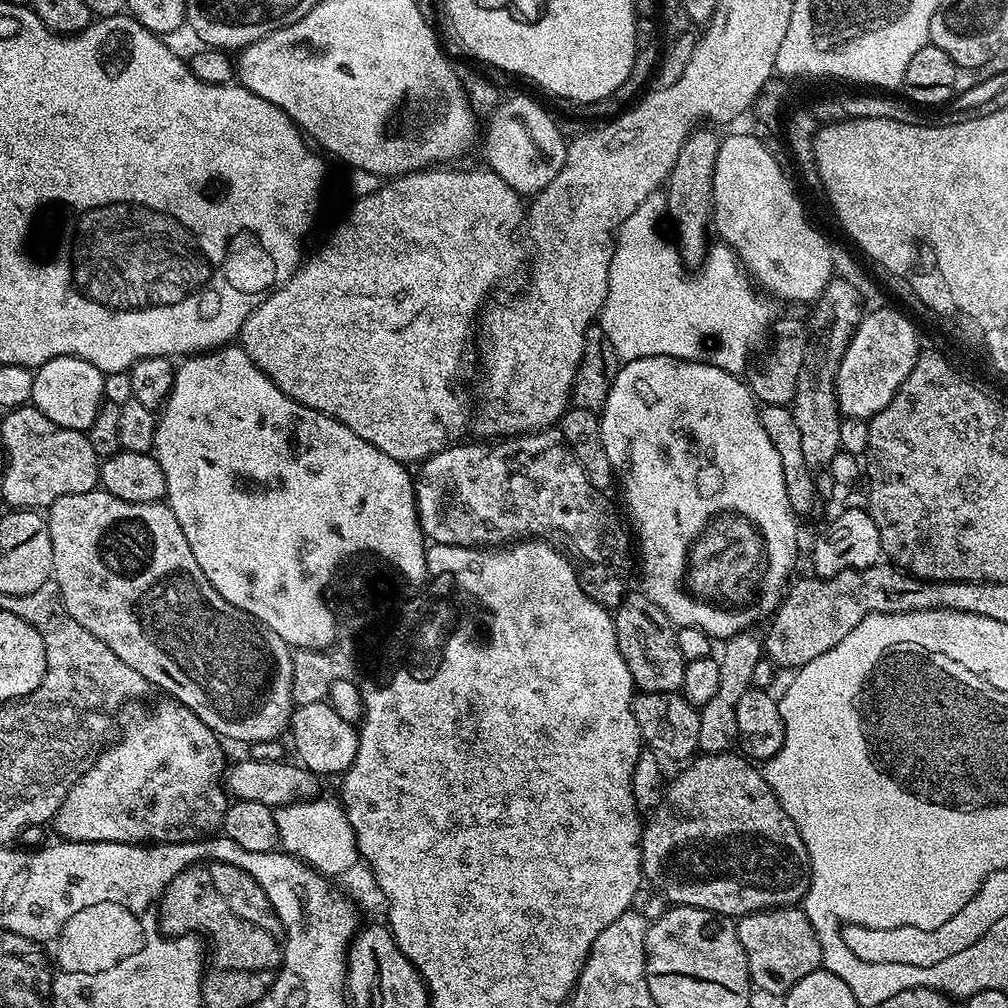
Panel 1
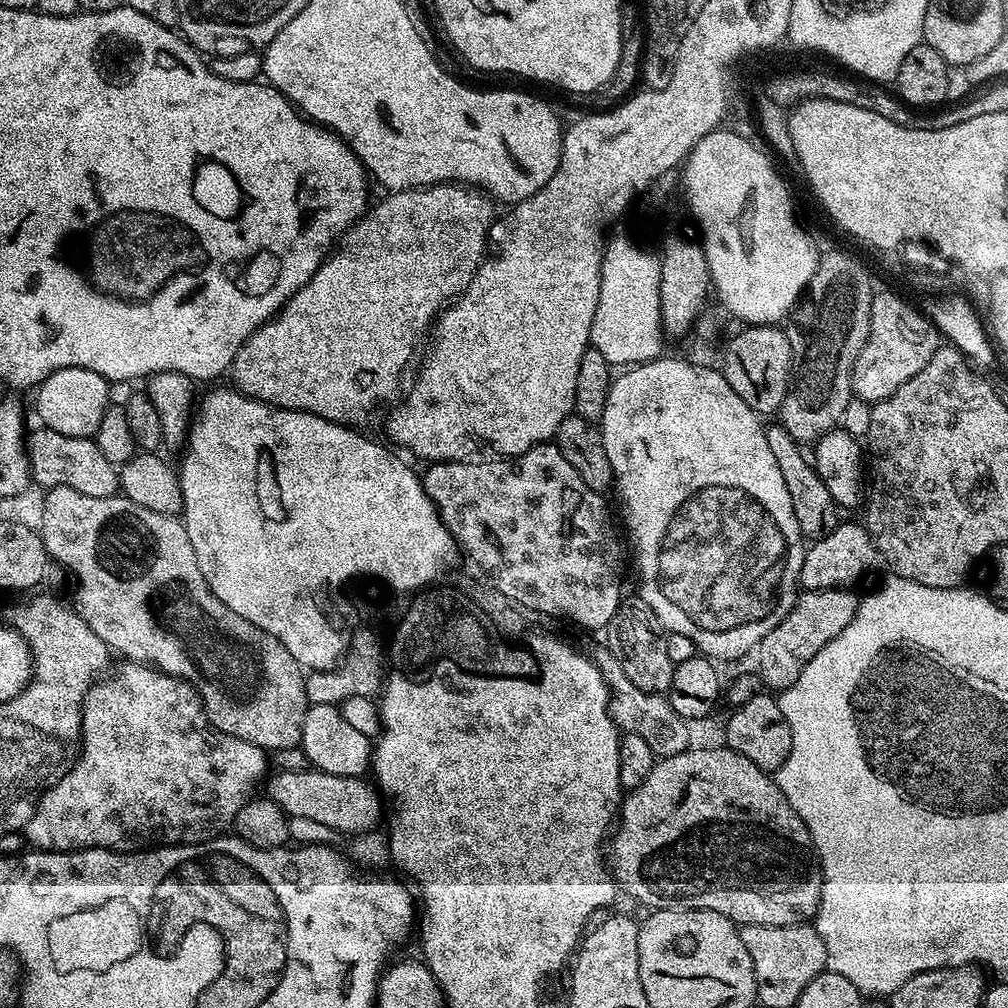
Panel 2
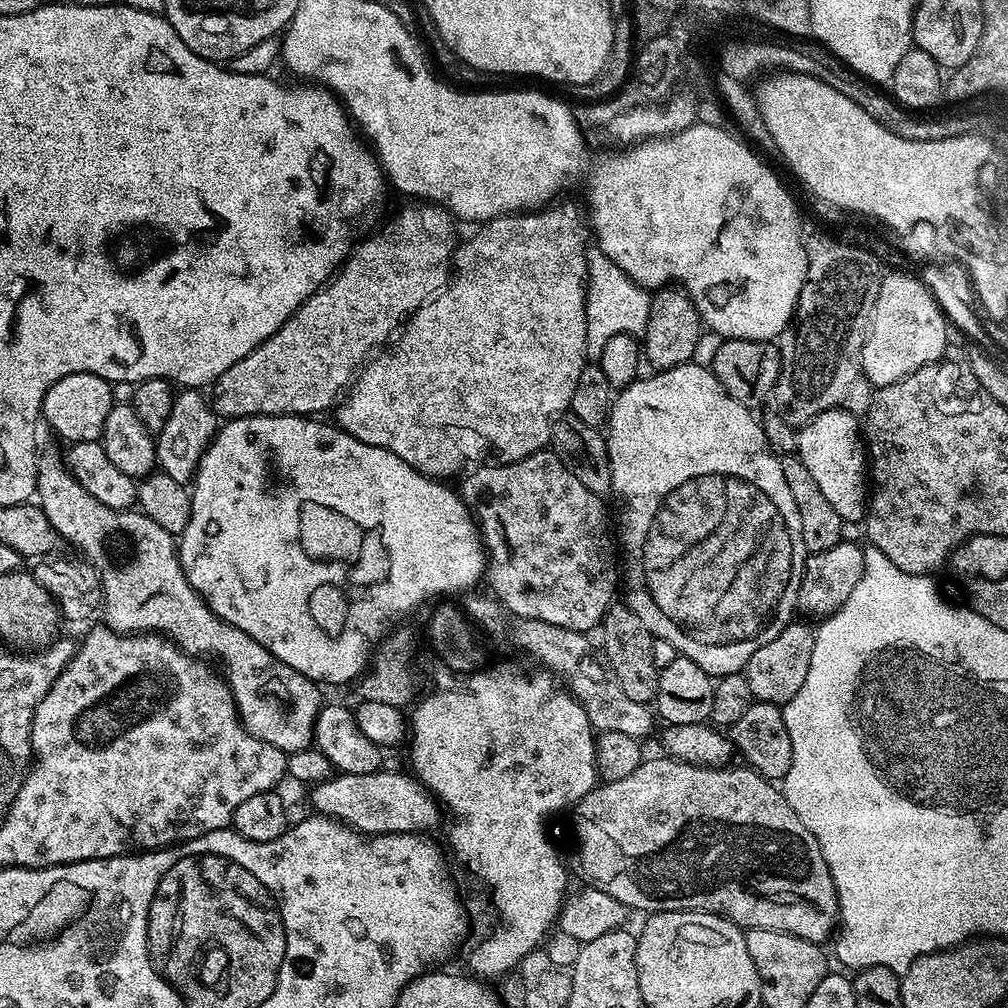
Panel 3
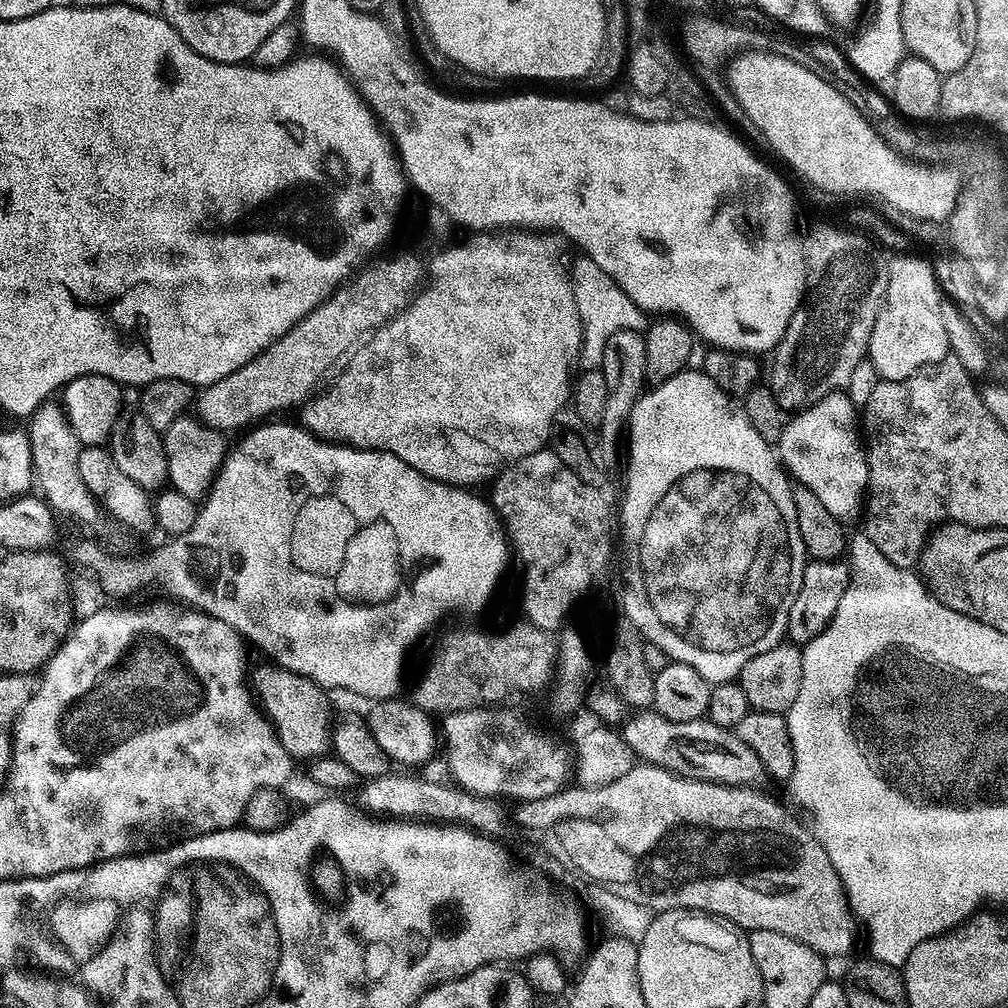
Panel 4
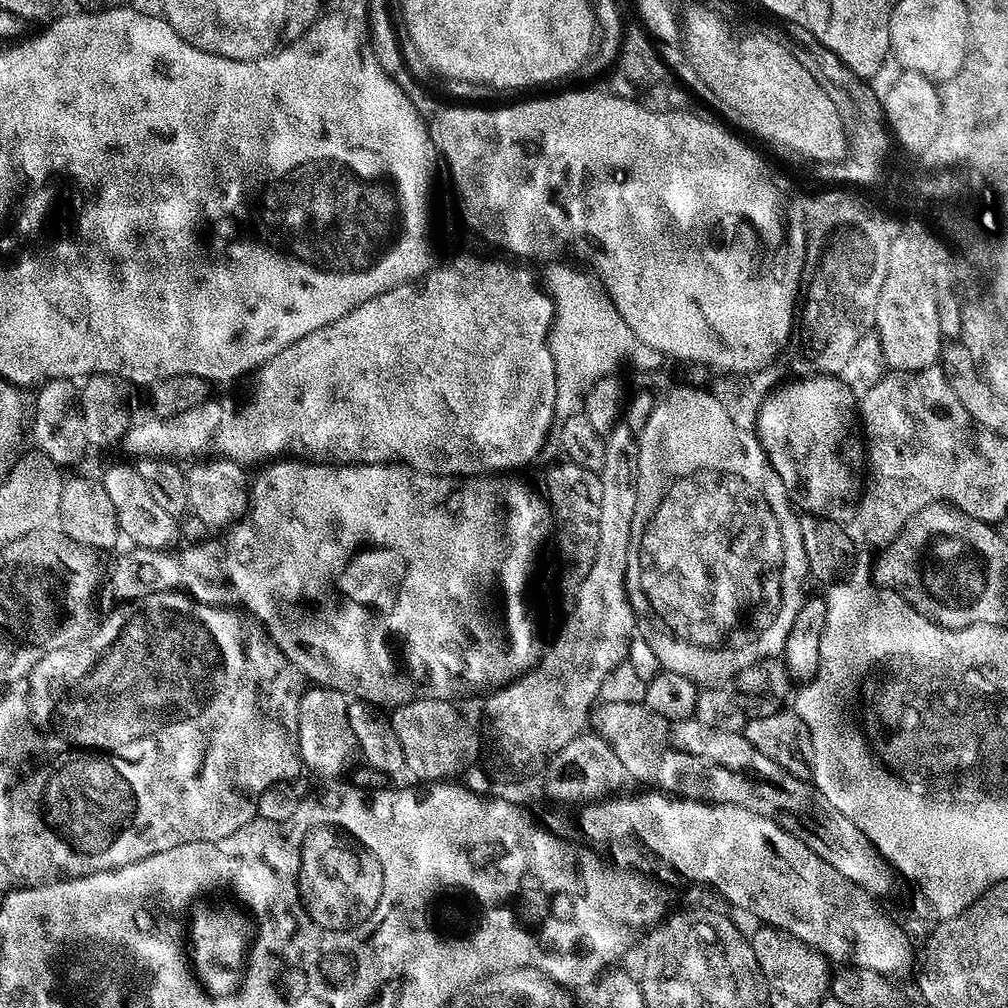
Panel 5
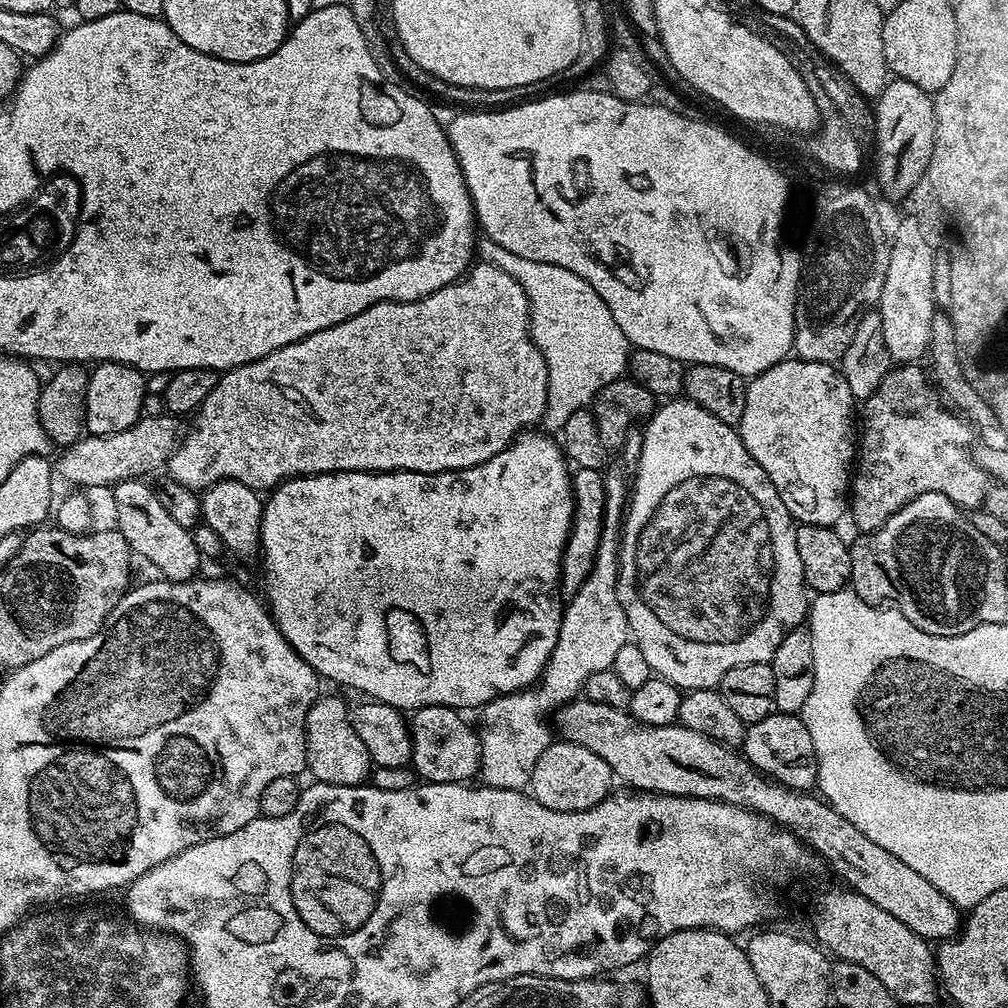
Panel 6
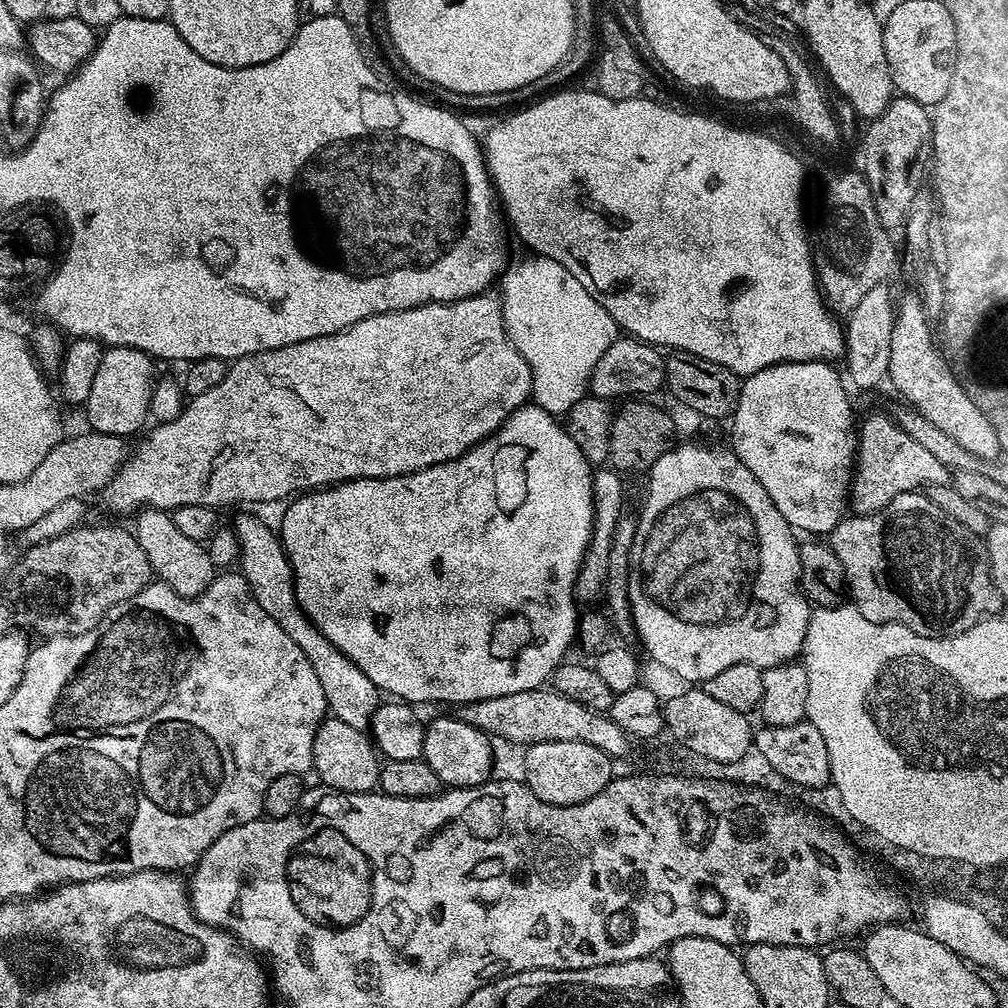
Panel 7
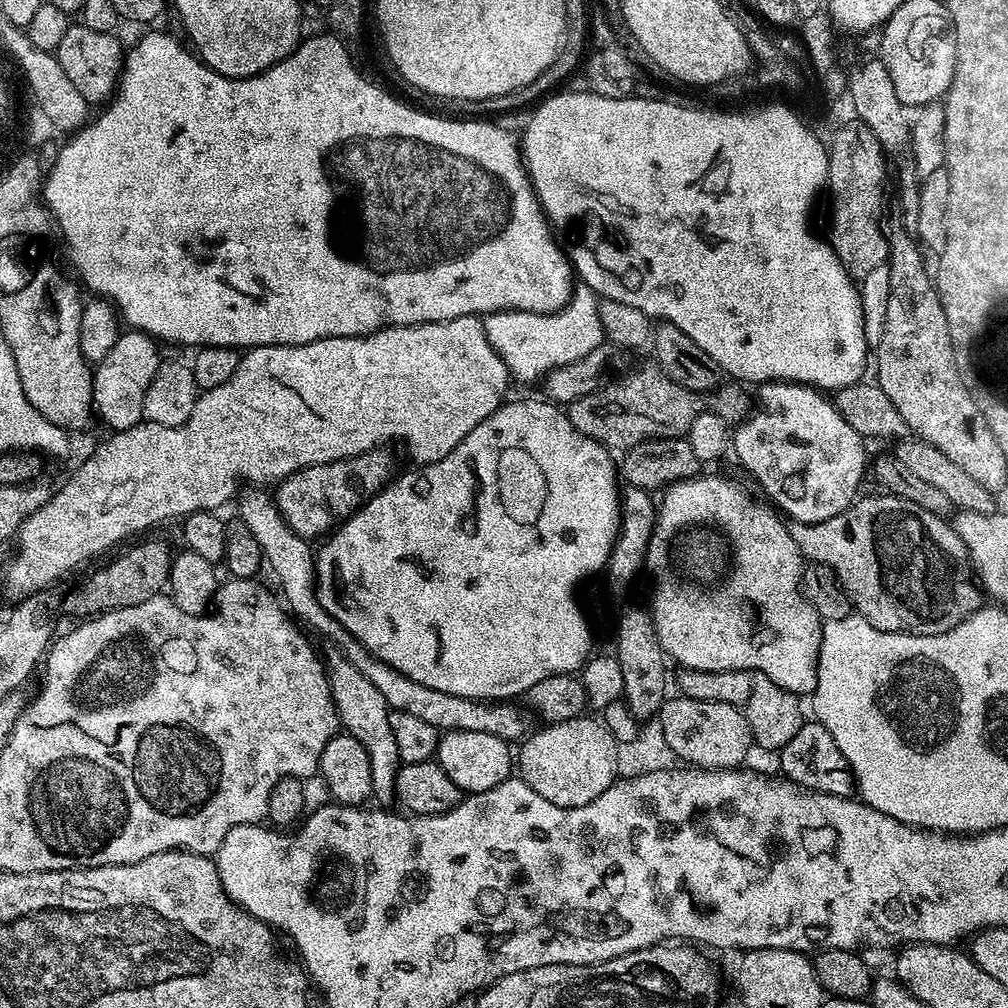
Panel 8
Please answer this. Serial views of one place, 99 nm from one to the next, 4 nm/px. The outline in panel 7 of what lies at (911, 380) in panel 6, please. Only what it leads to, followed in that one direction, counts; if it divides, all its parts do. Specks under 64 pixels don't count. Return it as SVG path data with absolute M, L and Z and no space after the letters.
M876 412L873 416L866 417L864 424L862 420L858 428L858 447L854 461L854 475L850 485L850 508L855 515L865 516L881 512L883 508L890 506L890 502L894 502L894 498L898 498L898 494L924 490L931 484L948 484L949 480L948 467L938 462L938 458L934 458L934 454L930 454L926 446L914 442L914 438L906 434L906 430L902 430L895 419L891 420L884 412Z

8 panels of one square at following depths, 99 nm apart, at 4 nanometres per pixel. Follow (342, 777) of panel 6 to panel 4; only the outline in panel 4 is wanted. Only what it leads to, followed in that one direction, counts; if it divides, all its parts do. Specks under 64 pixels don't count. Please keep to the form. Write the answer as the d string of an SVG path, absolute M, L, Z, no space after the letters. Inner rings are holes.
M279 666L262 668L254 674L254 690L262 703L264 714L272 721L282 746L292 755L293 761L311 762L325 755L332 743L334 716L328 713L328 700L325 689L315 684L307 676L288 672ZM256 676L256 684L255 684ZM260 694L260 696L259 696Z

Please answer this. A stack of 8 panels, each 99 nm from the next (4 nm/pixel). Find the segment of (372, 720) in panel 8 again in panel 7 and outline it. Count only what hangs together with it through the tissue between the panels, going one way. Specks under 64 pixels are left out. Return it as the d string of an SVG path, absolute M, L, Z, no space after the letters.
M240 516L236 521L231 521L230 527L236 532L236 537L240 543L240 563L238 571L246 578L246 582L252 591L252 597L294 638L294 646L310 658L310 666L314 666L314 674L318 674L318 683L322 686L322 694L326 694L329 713L335 719L347 722L354 726L354 730L362 733L369 731L374 714L380 709L382 703L382 693L380 689L338 650L312 624L312 620L300 608L300 603L296 597L296 581L292 578L292 567L288 561L288 553L285 552L280 537L264 520L259 520L256 516Z

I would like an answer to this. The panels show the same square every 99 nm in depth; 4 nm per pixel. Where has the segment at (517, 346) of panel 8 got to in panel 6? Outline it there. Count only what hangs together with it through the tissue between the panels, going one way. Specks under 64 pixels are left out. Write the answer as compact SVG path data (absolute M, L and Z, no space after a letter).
M487 238L477 243L474 252L483 263L498 266L498 270L506 270L506 274L517 280L526 294L528 331L532 333L532 340L538 346L548 371L548 397L542 424L549 433L559 433L560 428L566 426L570 414L588 408L602 390L602 386L625 375L630 362L630 345L626 334L618 330L618 322L614 322L610 306L606 306L606 302L598 298L594 286L590 286L590 282L586 282L583 278L578 278L578 274L570 274L570 270L562 270L562 266L550 266L546 262L530 262L518 254L510 254L510 250L498 246L498 242Z

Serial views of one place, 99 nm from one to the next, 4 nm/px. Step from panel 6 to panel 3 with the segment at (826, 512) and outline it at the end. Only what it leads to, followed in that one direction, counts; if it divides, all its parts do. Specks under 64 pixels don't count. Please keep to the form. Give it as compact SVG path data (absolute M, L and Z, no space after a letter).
M843 406L831 408L814 417L799 429L795 455L810 470L810 478L818 482L830 506L849 525L865 519L866 505L870 499L870 468L866 463L866 444L862 439L862 424Z

